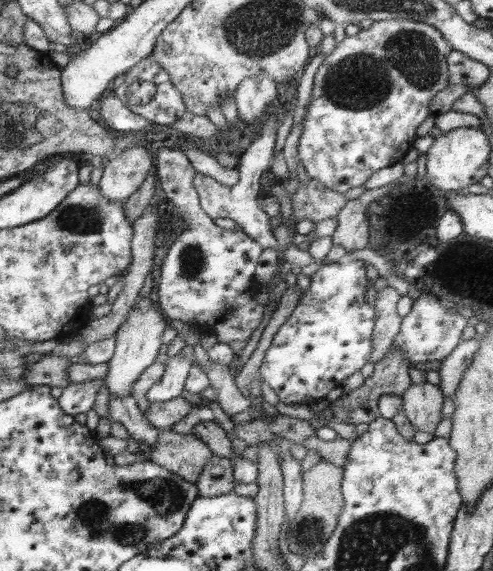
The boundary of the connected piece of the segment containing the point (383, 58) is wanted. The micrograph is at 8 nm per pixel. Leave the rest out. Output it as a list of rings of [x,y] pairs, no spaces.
[[[395,18],[377,21],[367,29],[362,28],[356,35],[346,36],[339,43],[339,46],[323,60],[315,75],[311,102],[309,102],[309,110],[307,110],[307,114],[305,114],[302,122],[303,132],[301,132],[298,144],[297,161],[301,162],[305,172],[307,172],[312,180],[321,182],[323,186],[330,188],[330,190],[345,195],[349,189],[362,186],[377,170],[402,162],[407,152],[414,148],[413,143],[418,136],[419,126],[433,115],[433,113],[429,112],[429,102],[433,100],[433,96],[437,92],[441,92],[441,90],[445,90],[449,86],[447,54],[451,54],[451,52],[453,52],[453,49],[449,47],[449,42],[443,38],[443,35],[434,26],[427,22],[419,22],[413,18]]]

